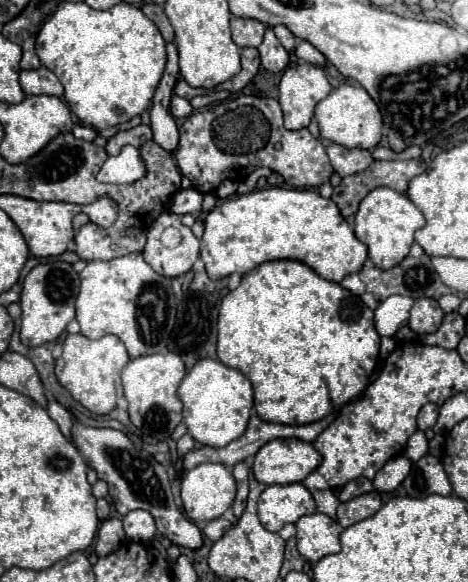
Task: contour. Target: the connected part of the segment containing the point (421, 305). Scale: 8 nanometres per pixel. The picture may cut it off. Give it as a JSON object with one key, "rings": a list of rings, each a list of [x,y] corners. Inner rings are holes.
{"rings":[[[421,297],[415,301],[409,317],[409,329],[415,331],[417,335],[427,335],[435,333],[443,321],[443,311],[435,299]]]}

